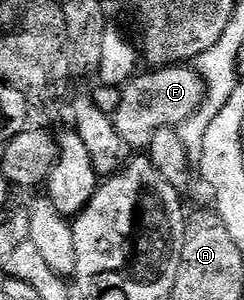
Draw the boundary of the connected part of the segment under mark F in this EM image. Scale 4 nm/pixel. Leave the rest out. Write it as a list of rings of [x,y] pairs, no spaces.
[[[170,66],[143,72],[134,75],[121,88],[119,106],[111,114],[115,130],[119,130],[119,138],[127,142],[130,150],[148,149],[151,138],[155,138],[155,130],[177,128],[199,110],[205,97],[205,83],[192,67]]]

